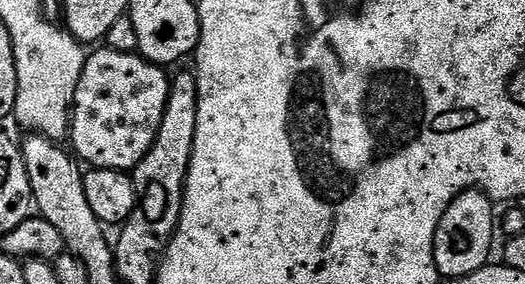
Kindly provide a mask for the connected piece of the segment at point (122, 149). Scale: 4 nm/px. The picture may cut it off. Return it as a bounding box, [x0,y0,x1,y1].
[69,47,169,170]

